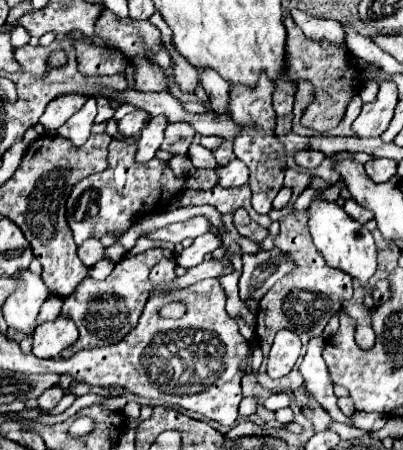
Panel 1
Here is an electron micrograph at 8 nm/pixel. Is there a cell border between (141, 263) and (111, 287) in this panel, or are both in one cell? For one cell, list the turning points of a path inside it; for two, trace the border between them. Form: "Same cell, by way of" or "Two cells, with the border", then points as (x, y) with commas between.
Same cell, by way of (127, 278)

